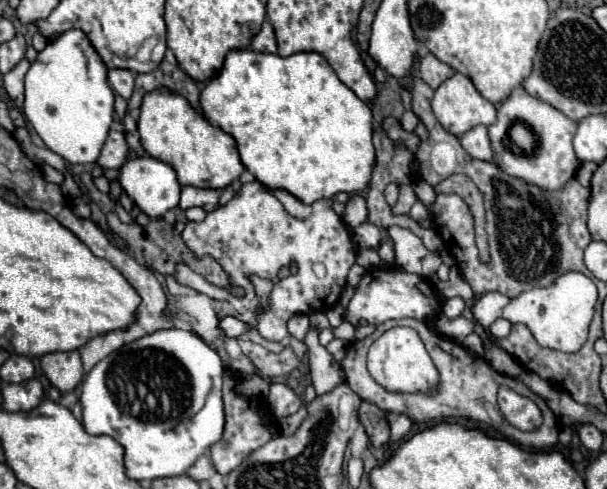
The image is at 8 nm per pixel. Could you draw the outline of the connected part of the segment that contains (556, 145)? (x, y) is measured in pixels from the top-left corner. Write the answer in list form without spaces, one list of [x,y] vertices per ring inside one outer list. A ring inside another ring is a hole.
[[[518,86],[510,92],[510,96],[502,104],[498,104],[498,120],[496,120],[496,124],[492,124],[488,128],[490,144],[492,144],[492,150],[494,150],[494,160],[492,162],[498,164],[498,168],[502,168],[502,172],[506,172],[508,176],[522,178],[522,180],[526,180],[530,184],[536,184],[540,188],[546,188],[546,190],[558,190],[570,178],[574,178],[574,174],[580,166],[580,160],[576,158],[574,148],[572,148],[574,132],[576,132],[576,122],[574,120],[564,116],[560,110],[556,110],[548,102],[542,102],[542,100],[530,96],[522,86]],[[516,122],[524,122],[530,128],[534,128],[534,134],[540,138],[536,152],[514,154],[506,146],[508,132],[510,132],[512,124],[516,124]]]

